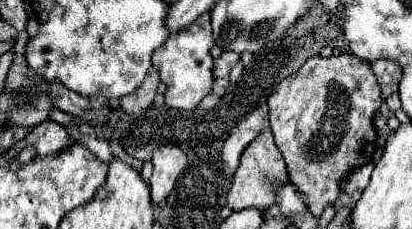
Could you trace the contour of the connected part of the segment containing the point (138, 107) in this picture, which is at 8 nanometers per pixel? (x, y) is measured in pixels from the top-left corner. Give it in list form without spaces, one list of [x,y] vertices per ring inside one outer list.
[[[151,65],[149,71],[147,71],[147,77],[143,81],[143,85],[135,93],[131,93],[131,95],[127,95],[127,97],[121,99],[121,109],[125,113],[129,113],[129,115],[143,113],[153,103],[157,87],[159,87],[159,71],[157,71],[155,65]]]

